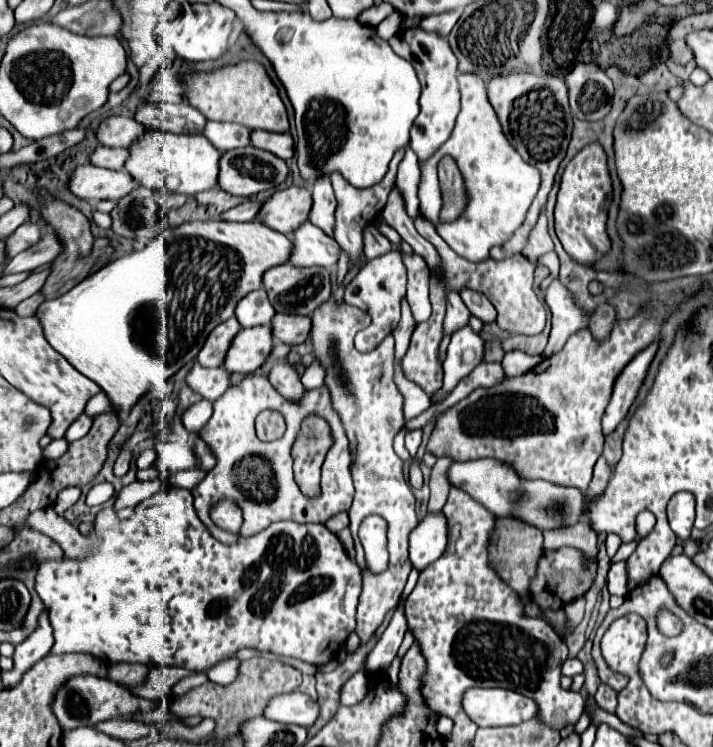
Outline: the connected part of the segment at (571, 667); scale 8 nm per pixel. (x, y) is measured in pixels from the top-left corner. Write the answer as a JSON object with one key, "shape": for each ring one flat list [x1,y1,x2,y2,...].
{"shape":[[567,658,565,662,563,662,563,676,577,676,577,674,581,674,583,672,583,662,579,660,579,658]]}

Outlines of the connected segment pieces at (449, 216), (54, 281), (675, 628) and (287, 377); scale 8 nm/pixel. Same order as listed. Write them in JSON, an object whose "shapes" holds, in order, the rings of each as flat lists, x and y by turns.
{"shapes":[[[443,158,439,162,439,182,443,188,443,198,445,198,439,222,445,224,445,222,457,220,465,212,469,196,465,190,465,182,459,172,459,166,455,166,455,160,451,158]],[[49,196,43,198,43,218,55,228,55,232,59,234,59,238,63,240,65,244,65,250,51,262,51,274,43,286,43,296,45,300,53,300,61,294,65,294,67,290,71,290,73,286,77,286,81,282,81,278,85,278,93,268,105,264,107,260,111,260,115,256,115,248,113,246,107,246,103,248,101,252,95,250,95,238,91,234,91,228,89,228,89,220,75,208,63,204,61,200,51,200]],[[667,608,659,610,659,614,657,614,657,626,659,626,659,632,665,634,665,636,677,636,683,630,681,618,675,616,673,612,669,612]],[[275,364,269,372,269,382,277,388,279,394,291,400,299,400,303,396,303,384,299,380,297,370,291,364]]]}

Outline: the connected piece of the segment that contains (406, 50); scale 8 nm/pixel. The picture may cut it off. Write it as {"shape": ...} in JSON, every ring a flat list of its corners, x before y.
{"shape":[[423,28,401,30,389,40,395,54,409,60,417,72,421,82,421,98,419,98,419,116,415,118,415,126,411,128,409,146,419,156,419,162,425,162,433,156,439,146,451,136,455,126,455,118,459,114,459,86,457,86,457,58,449,48,449,42,435,32,425,32]]}

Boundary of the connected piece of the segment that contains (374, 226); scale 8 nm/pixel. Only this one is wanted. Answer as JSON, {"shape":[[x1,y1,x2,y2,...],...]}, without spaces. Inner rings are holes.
{"shape":[[379,220,371,222,371,226,367,226,367,230,363,232,363,244,365,244,367,260,383,256,385,252,391,250,391,242,379,232]]}

